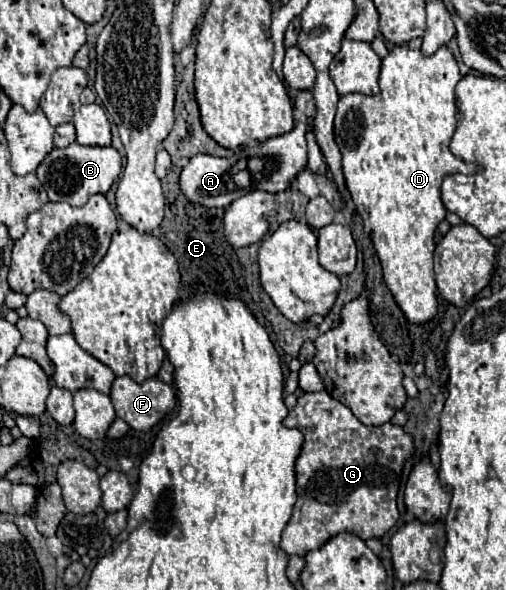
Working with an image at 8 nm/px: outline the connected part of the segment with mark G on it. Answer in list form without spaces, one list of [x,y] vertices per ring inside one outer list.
[[[326,390],[310,394],[306,392],[304,396],[300,396],[296,406],[282,420],[282,424],[286,428],[296,428],[304,434],[304,444],[298,454],[298,462],[294,464],[298,502],[294,506],[290,522],[286,524],[286,530],[282,532],[282,544],[280,544],[282,550],[288,554],[304,556],[306,552],[320,548],[328,538],[344,530],[354,532],[362,540],[382,538],[382,534],[388,532],[398,520],[398,508],[396,508],[396,494],[400,486],[398,474],[404,466],[404,460],[414,450],[412,438],[400,426],[394,424],[364,426],[350,412],[350,408],[334,400]]]

